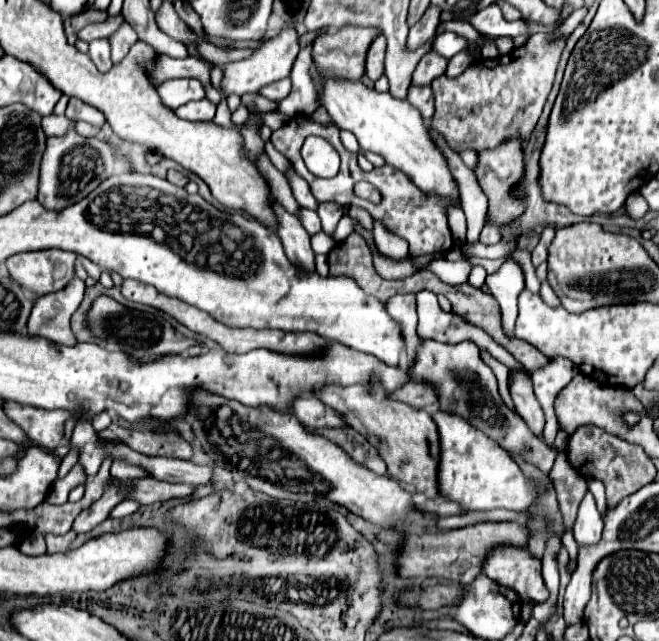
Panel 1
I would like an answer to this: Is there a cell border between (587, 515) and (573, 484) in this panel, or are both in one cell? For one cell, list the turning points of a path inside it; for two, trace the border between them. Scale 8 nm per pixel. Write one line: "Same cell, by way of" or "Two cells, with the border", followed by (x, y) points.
Two cells, with the border (573, 529), (580, 502), (588, 491)

